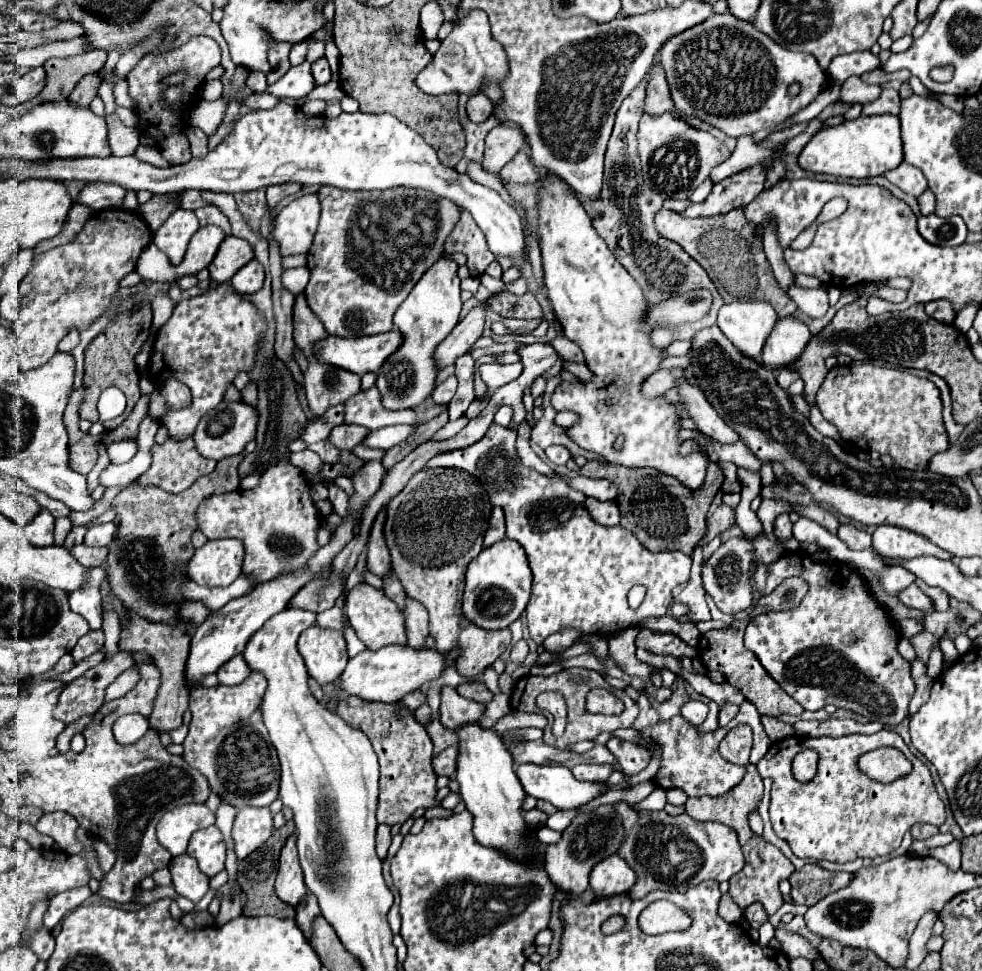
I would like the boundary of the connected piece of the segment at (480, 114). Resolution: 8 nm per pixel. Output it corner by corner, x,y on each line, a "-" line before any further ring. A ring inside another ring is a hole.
473,95
469,101
467,101
467,117
475,123
481,123
485,121
491,113
493,113
493,105
489,101
487,95

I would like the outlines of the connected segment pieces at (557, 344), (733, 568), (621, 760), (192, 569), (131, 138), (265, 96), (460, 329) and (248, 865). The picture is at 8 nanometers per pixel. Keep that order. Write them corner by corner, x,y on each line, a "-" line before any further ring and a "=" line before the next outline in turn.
555,337
555,339
551,341
551,345
553,345
553,349
559,349
559,355
561,355
563,359
577,361
577,363
585,363
585,361
583,361
583,353
579,351
579,347
577,347
573,341
569,341
567,337
=
765,535
757,537
753,543
749,543
745,537
733,537
727,543
723,543
703,565
703,589
713,597
715,605
723,611
723,613
737,613
739,609
747,609
751,605
751,597
753,597
753,585
751,585
751,573
749,573
749,565
755,563
771,563
777,557
781,557
783,547
767,541
=
611,737
607,741
607,749
615,755
615,759
621,765
625,775
637,775
639,771
643,771
647,767
647,763
651,759
651,751
647,747
627,743
617,737
=
237,539
207,541
189,559
187,573
197,585
227,587
241,575
243,543
=
115,113
105,117
105,121
109,125
109,145
113,155
131,155
139,145
139,133
131,127
125,127
=
251,93
249,97
241,99
241,103
247,105
247,107
251,107
251,109
271,109
277,103
281,103
281,99
275,97
275,95
271,95
271,93
=
487,305
473,309
463,321
459,321
459,325
453,329
453,333
449,333
437,345
437,349
435,349
435,367
437,369
445,369
447,365
453,365
457,357
465,355
475,345
475,341
483,333
485,309
487,309
=
287,821
281,829
273,831
271,839
265,841
257,851
253,851
247,859
239,861
239,883
241,883
241,889
247,893
249,897
249,903
243,911
243,915
249,915
249,917
257,917
257,915
275,915
279,919
295,919
295,907
291,905
283,905
283,901
277,901
275,897
275,873
277,873
277,863
279,863
279,853
281,853
281,847
285,843
285,839
295,831
295,825
293,821

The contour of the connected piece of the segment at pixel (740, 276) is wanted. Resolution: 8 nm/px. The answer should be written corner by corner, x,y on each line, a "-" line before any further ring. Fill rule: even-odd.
661,209
655,215
655,227
659,235
679,243
695,261
699,261
699,265
703,265
703,269
707,269
709,277
717,285
725,303
737,299
767,301
773,305
779,317
789,317
795,313
797,305
777,285
771,273
771,265
763,253
763,245
755,237
755,227
745,221
741,209
729,211
727,215
707,217
707,219
691,219
691,217
683,217
683,213
-
745,225
747,225
747,239
745,239

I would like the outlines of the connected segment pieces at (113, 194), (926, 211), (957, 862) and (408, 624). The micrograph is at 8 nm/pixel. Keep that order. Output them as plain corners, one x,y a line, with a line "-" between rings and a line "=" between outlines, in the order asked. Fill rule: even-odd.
87,183
79,193
79,203
93,209
93,211
105,211
105,209
121,209
123,207
125,189
119,185
107,185
107,183
=
925,189
923,195
919,197
919,207
921,207
923,215
931,215
933,213
933,209
935,209
935,195
929,189
=
955,839
953,843
945,845
945,847
937,847
931,851
931,857
941,859
943,865
951,867
951,869
961,869
961,851
959,851
959,841
=
407,597
403,617
405,617
405,629
407,629
407,645
415,649
425,647
425,637
429,635
427,609
419,605
419,601

